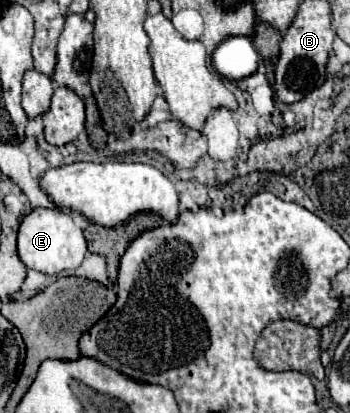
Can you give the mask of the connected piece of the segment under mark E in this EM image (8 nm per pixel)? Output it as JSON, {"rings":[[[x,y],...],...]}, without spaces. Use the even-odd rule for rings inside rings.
{"rings":[[[35,208],[27,214],[19,226],[19,258],[29,270],[39,270],[45,274],[59,274],[69,268],[81,266],[87,242],[83,230],[73,222],[73,218],[57,208]]]}

